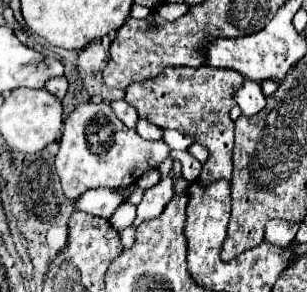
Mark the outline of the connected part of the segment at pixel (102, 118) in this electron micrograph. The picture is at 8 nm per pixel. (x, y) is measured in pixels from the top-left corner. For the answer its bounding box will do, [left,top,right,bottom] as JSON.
[56,102,170,200]

